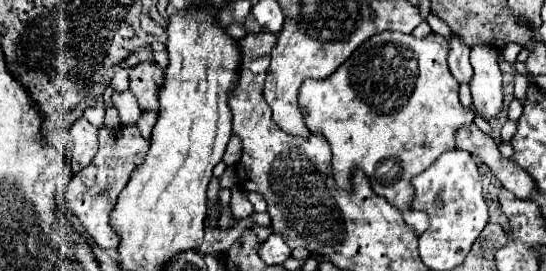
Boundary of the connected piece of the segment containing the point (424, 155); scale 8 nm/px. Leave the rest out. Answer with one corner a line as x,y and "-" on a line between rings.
383,31
383,33
377,33
377,35
369,37
365,43
361,43
361,45
353,51
353,55
351,55
333,75
329,75
327,79
319,79
319,81
317,81
317,79
305,79
305,81
303,81
303,85
301,85
301,89
299,89
299,103
301,103
301,107
307,111
305,123
307,123
309,131
325,135
325,139
327,139
327,143
329,143
329,147
331,147
331,153
333,153
333,155
331,155
331,173
333,173
333,177
335,177
335,181
337,181
337,185
339,185
341,189
347,189
347,191
351,189
351,183
349,183
351,173
353,173
355,167
361,167
361,169
365,171
365,175
369,177
371,187
373,187
375,193
379,193
379,195
385,197
391,205
395,205
395,207
399,207
399,209
403,209
403,211
409,209
411,197
413,197
413,193
411,193
411,189
413,189
413,187
411,187
411,179
413,179
417,173
421,173
423,169
427,169
441,153
455,149
455,133
457,133
457,127
461,127
461,125
473,121
473,113
467,111
467,109
463,109
463,105
459,103
459,95
457,95
459,83
455,81
455,77
453,77
451,71
449,71
447,53
449,53
447,39
441,37
441,35
437,35
437,33
429,33
429,35
423,37
423,39
415,39
413,35
405,35
405,33
399,33
399,31

